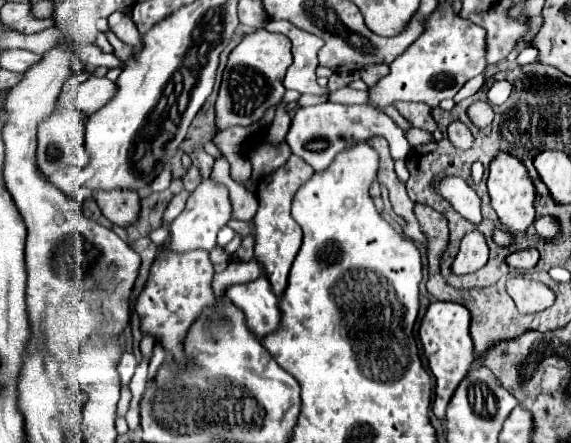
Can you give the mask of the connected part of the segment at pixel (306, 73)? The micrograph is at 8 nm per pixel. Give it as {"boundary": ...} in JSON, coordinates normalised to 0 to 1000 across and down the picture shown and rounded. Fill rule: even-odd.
{"boundary":[[[469,45],[469,72],[494,72],[511,90],[511,126],[515,140],[501,163],[497,194],[504,203],[518,203],[525,212],[567,214],[576,212],[571,199],[553,185],[553,153],[557,153],[557,113],[567,104],[564,86],[532,72],[504,50]]]}

